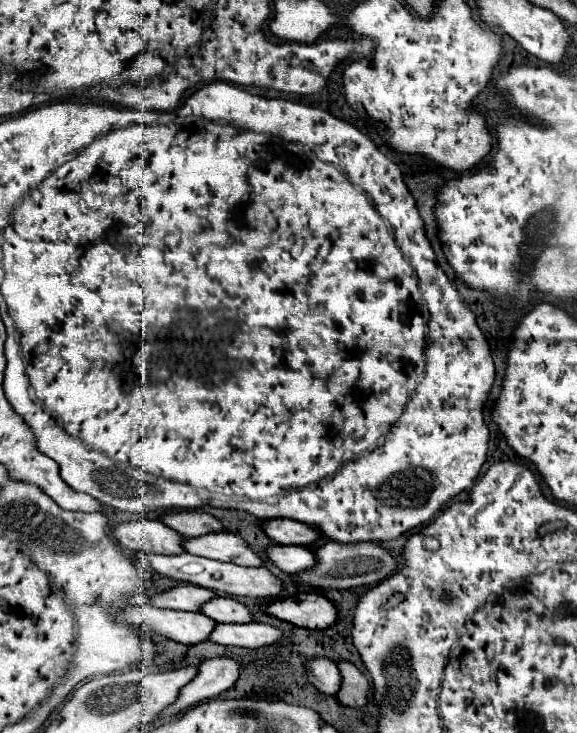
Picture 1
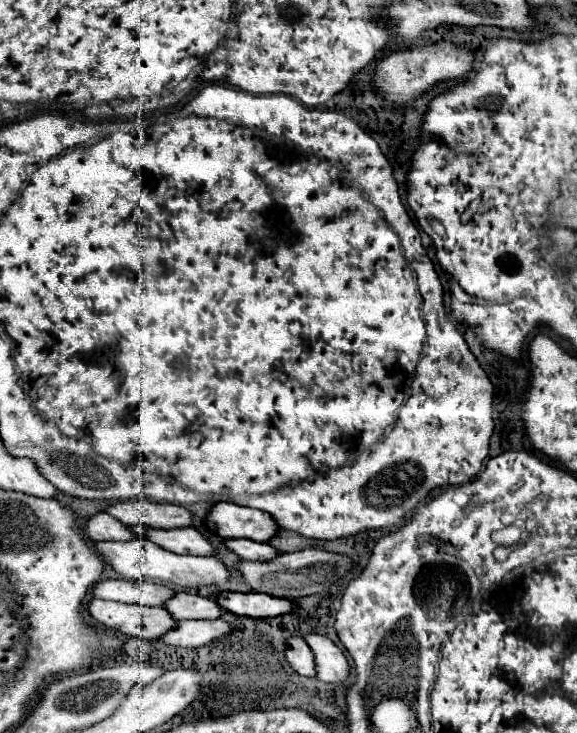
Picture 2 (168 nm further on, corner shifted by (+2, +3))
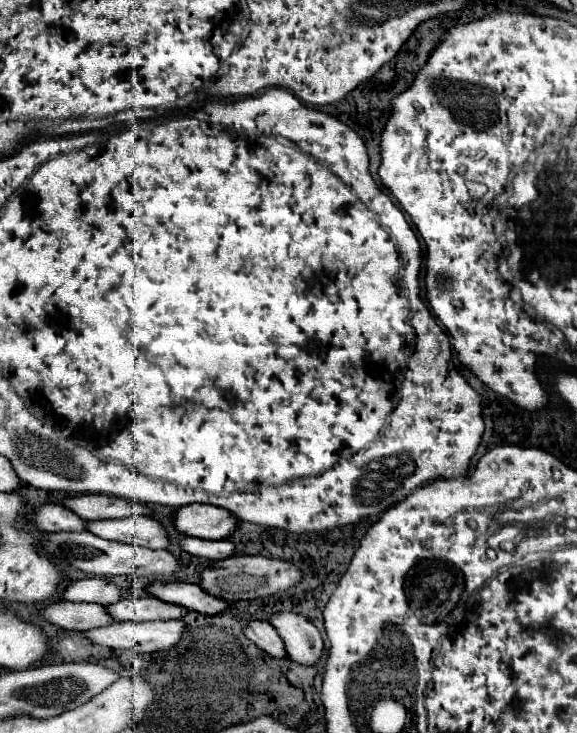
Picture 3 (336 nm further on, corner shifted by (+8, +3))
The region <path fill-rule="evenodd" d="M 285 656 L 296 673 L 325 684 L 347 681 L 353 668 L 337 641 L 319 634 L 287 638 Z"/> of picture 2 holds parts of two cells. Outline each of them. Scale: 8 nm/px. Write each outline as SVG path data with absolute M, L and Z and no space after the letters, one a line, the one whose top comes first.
M308 634L304 640L315 656L317 680L325 684L347 681L353 665L338 647L337 641L319 634Z
M287 638L285 656L296 673L303 677L316 678L315 656L304 638Z

